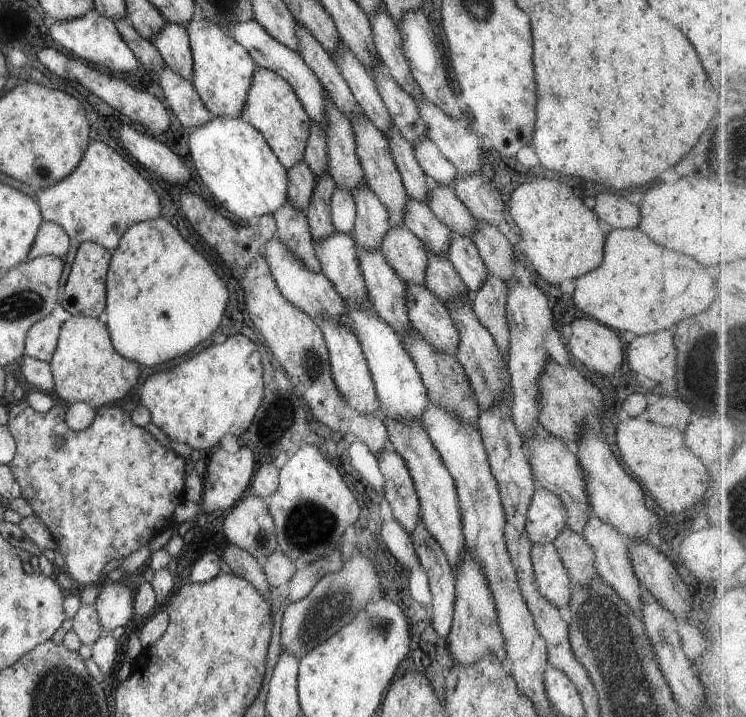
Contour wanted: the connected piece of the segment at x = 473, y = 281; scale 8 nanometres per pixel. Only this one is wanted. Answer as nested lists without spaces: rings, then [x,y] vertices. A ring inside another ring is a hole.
[[[453,236],[447,259],[456,269],[460,280],[466,285],[470,296],[473,297],[480,290],[489,273],[482,257],[478,254],[474,241],[462,236]]]

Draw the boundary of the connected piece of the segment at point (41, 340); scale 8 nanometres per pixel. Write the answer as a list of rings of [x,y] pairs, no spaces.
[[[50,314],[35,322],[27,332],[23,354],[49,363],[57,348],[62,322]]]

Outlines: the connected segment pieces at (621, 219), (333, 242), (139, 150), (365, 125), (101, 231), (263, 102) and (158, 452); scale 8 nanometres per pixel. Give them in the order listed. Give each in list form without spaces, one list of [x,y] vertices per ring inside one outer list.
[[[614,191],[596,194],[596,204],[592,210],[600,220],[604,220],[614,229],[636,229],[640,224],[639,207]]]
[[[334,231],[326,240],[314,244],[314,250],[321,273],[332,282],[346,304],[362,302],[368,296],[352,235]]]
[[[120,124],[118,134],[124,150],[144,168],[156,172],[170,184],[184,184],[190,180],[192,174],[182,164],[182,158],[166,146],[166,143],[159,141],[159,138],[130,124]]]
[[[354,114],[351,123],[355,134],[356,154],[358,154],[362,170],[364,170],[366,185],[378,196],[378,200],[388,208],[389,226],[402,226],[409,196],[405,191],[401,174],[396,168],[389,142],[386,140],[386,136],[372,124],[372,120],[368,120],[364,115]]]
[[[91,141],[70,176],[50,188],[37,190],[36,200],[43,221],[58,224],[77,242],[96,243],[111,252],[118,248],[128,228],[162,216],[160,200],[148,180],[126,158],[100,141]]]
[[[256,67],[246,104],[242,108],[241,119],[262,134],[282,166],[289,169],[303,160],[306,143],[310,138],[311,120],[297,94],[282,75],[276,74],[273,70]]]
[[[14,400],[14,402],[8,406],[9,416],[7,427],[16,442],[16,456],[14,456],[14,460],[7,465],[8,468],[12,470],[16,482],[18,482],[20,488],[22,488],[21,497],[32,506],[33,514],[38,516],[38,518],[44,522],[44,526],[50,530],[50,534],[57,544],[56,553],[58,554],[59,562],[63,566],[63,571],[72,578],[80,588],[83,588],[86,585],[98,585],[98,582],[102,580],[102,576],[105,575],[102,570],[104,570],[104,566],[106,566],[108,562],[130,556],[134,551],[140,550],[142,546],[148,545],[148,542],[161,532],[166,531],[171,526],[176,526],[174,510],[176,506],[182,504],[186,499],[184,475],[187,460],[174,450],[164,448],[144,427],[139,427],[134,424],[131,419],[131,413],[120,406],[108,405],[99,408],[94,422],[92,422],[88,428],[80,431],[72,430],[66,424],[66,410],[67,406],[58,401],[56,406],[48,410],[48,412],[39,413],[33,408],[30,408],[25,400]]]

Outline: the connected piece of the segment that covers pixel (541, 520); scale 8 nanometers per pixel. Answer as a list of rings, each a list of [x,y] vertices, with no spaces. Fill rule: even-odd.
[[[536,485],[532,502],[526,513],[526,534],[532,544],[548,544],[567,526],[566,508],[562,500],[541,486]]]

